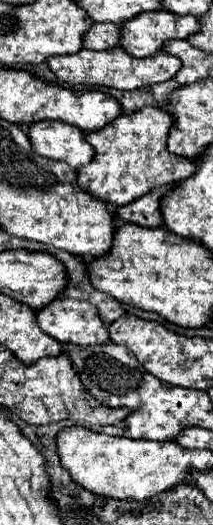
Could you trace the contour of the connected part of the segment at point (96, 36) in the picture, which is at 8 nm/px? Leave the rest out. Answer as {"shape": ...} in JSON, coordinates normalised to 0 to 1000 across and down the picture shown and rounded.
{"shape":[[[437,44],[390,67],[390,93],[521,93],[559,82],[559,48],[549,44]]]}

